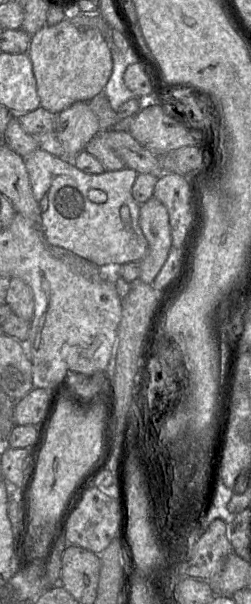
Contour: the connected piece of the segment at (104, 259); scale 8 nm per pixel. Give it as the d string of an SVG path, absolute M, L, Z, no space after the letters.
M42 149L23 158L33 195L41 210L44 234L51 245L69 250L103 270L139 262L145 257L148 243L139 225L141 205L132 196L132 187L138 176L134 169L125 167L101 174L87 174L79 170L72 160L60 159Z

